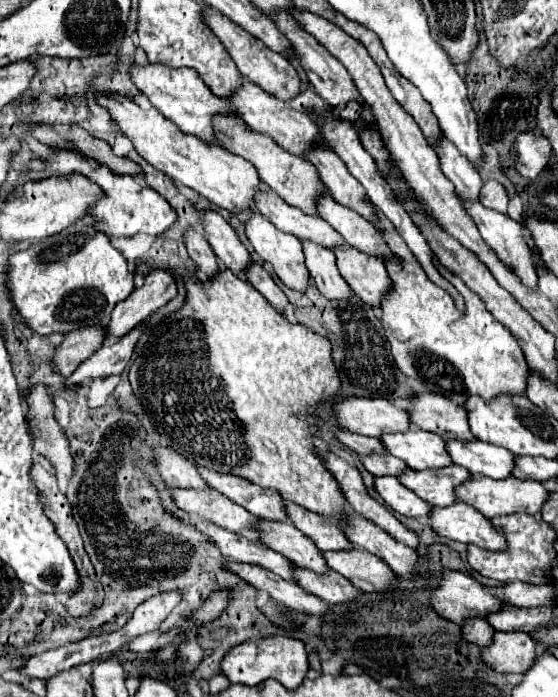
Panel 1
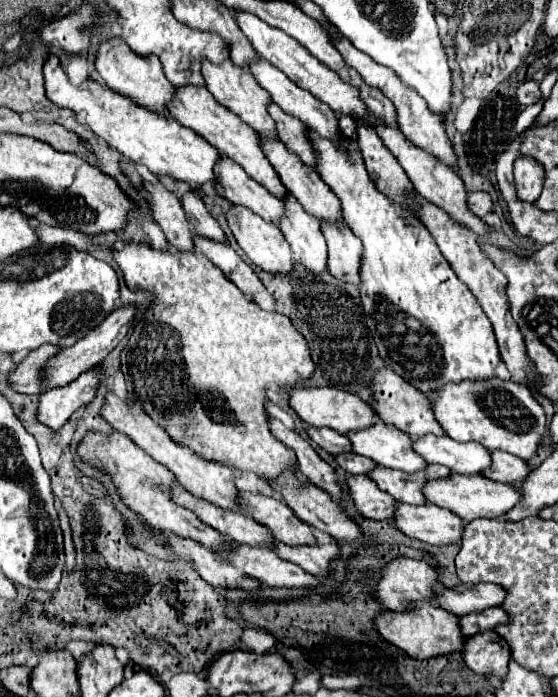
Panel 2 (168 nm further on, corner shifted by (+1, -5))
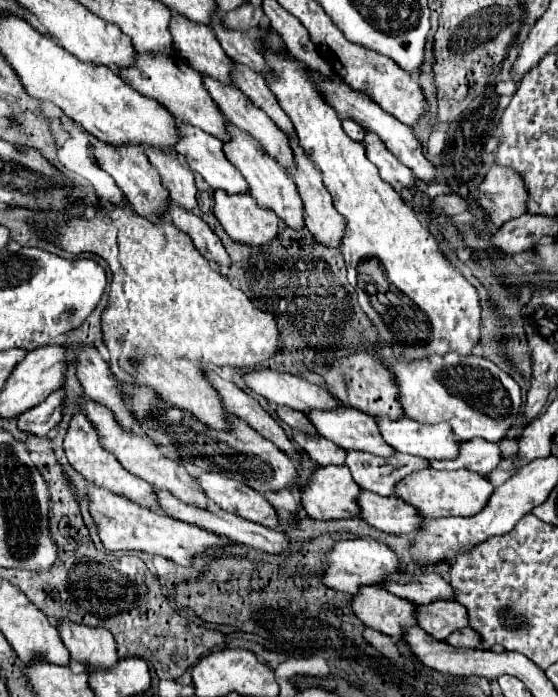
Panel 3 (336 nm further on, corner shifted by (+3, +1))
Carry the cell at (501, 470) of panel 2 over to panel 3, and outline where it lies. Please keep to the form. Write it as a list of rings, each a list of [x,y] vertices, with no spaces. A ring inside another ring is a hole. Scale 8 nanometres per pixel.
[[[484,439],[464,441],[460,453],[450,461],[430,461],[432,469],[468,469],[478,475],[488,475],[500,463],[500,449],[496,443]]]

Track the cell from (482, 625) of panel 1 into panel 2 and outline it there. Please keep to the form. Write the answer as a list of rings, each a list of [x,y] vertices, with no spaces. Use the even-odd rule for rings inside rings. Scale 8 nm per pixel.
[[[428,601],[418,603],[414,611],[408,613],[392,613],[392,611],[382,613],[376,619],[376,627],[388,643],[394,643],[396,647],[404,649],[414,659],[430,659],[462,651],[462,641],[466,641],[466,637],[462,637],[462,629],[458,629],[458,615]]]

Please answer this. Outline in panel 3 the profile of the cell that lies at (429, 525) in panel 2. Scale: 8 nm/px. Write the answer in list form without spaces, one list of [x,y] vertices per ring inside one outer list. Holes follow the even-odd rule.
[[[360,491],[356,499],[360,505],[360,519],[384,533],[412,535],[420,527],[418,511],[398,497],[380,497],[370,491]]]

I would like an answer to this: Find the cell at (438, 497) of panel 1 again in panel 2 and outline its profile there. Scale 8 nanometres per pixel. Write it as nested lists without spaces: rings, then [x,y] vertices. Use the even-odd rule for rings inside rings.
[[[378,465],[374,471],[368,473],[368,477],[372,477],[382,491],[390,493],[396,501],[410,503],[410,505],[426,503],[426,497],[422,495],[422,487],[428,481],[444,479],[448,475],[450,475],[450,469],[442,465],[428,465],[418,473],[404,473],[398,469],[388,469]]]

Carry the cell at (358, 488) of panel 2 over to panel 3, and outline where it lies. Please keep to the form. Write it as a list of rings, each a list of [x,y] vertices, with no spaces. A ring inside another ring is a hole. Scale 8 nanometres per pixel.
[[[328,465],[328,467],[318,467],[302,485],[302,497],[300,497],[300,505],[304,509],[304,513],[310,519],[346,519],[346,517],[358,517],[358,505],[356,505],[356,497],[362,491],[350,475],[350,469],[346,469],[346,465],[336,467],[336,465]]]

